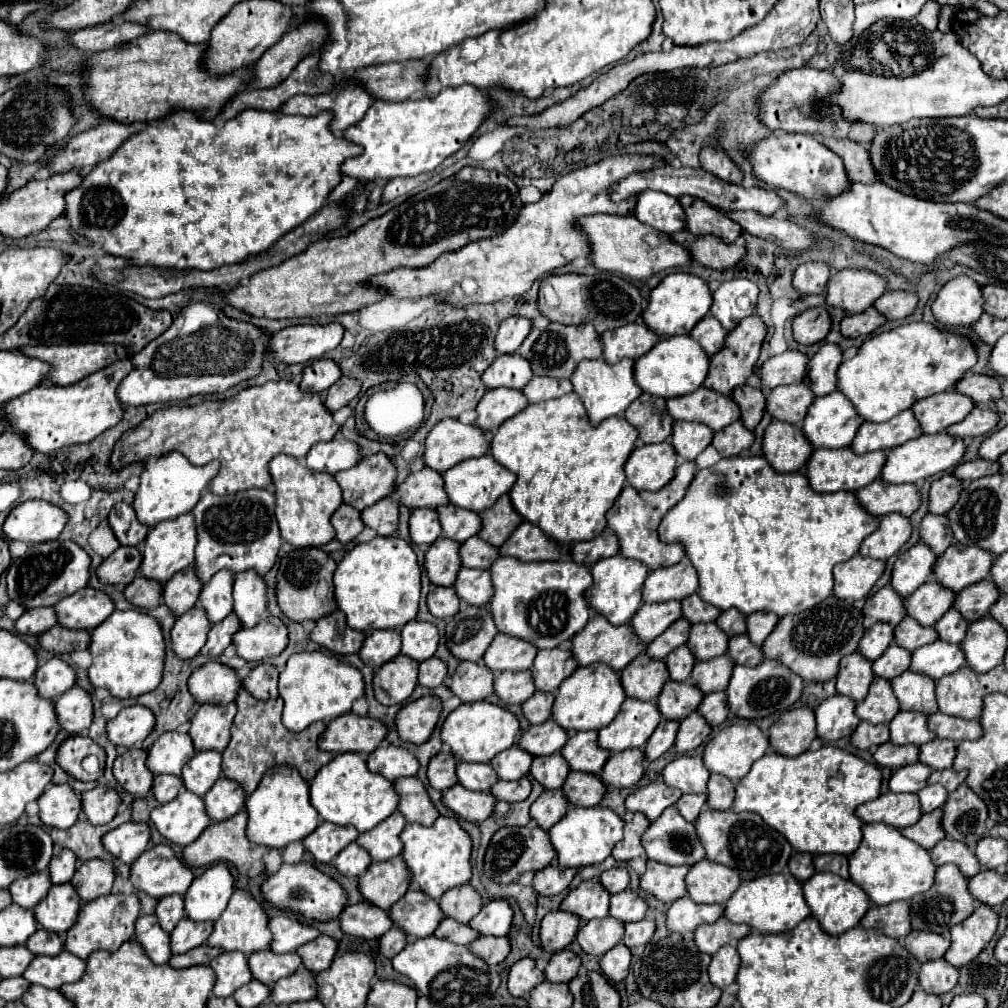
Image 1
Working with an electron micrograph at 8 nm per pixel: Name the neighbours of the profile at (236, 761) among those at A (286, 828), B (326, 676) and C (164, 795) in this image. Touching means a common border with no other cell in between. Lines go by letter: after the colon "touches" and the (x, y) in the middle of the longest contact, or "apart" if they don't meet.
A: touches (277, 765)
B: touches (294, 730)
C: apart

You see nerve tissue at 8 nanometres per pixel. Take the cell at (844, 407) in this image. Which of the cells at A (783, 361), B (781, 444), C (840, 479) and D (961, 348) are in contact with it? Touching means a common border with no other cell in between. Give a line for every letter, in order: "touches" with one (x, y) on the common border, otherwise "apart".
A: apart
B: touches (806, 436)
C: touches (832, 448)
D: touches (851, 403)

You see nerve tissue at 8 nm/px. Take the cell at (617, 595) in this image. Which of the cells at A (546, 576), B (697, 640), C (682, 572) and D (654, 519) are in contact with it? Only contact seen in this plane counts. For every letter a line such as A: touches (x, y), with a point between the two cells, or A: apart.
A: touches (589, 589)
B: apart
C: touches (643, 585)
D: touches (635, 559)

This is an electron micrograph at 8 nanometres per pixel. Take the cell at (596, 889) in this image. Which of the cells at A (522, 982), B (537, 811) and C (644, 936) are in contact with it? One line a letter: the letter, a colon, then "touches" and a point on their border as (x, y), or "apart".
A: apart
B: apart
C: apart

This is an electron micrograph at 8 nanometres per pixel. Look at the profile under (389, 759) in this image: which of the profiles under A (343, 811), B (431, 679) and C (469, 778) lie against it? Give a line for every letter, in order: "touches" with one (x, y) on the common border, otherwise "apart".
A: touches (377, 772)
B: apart
C: apart

